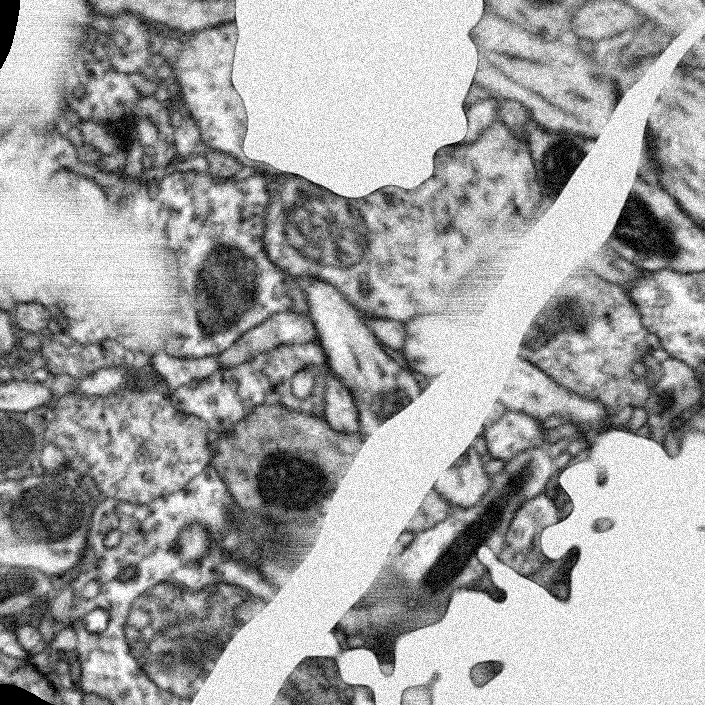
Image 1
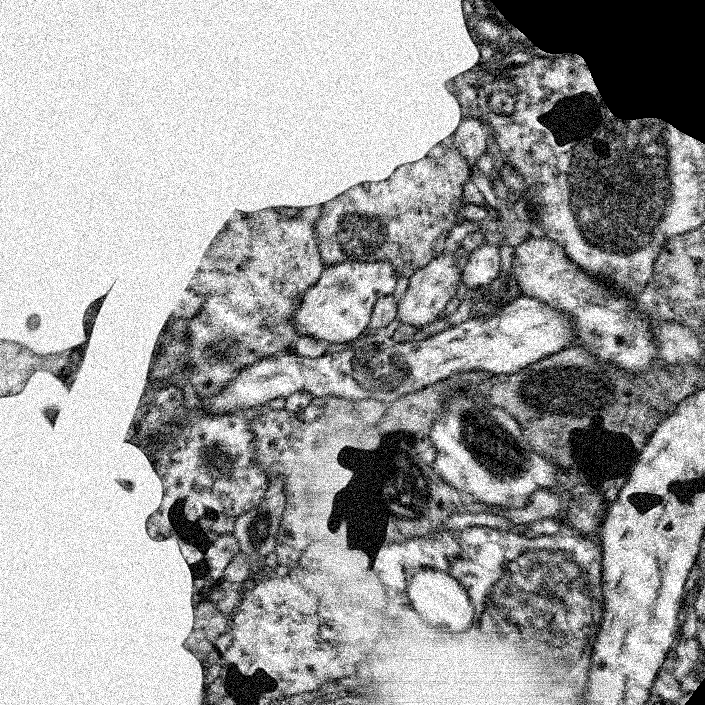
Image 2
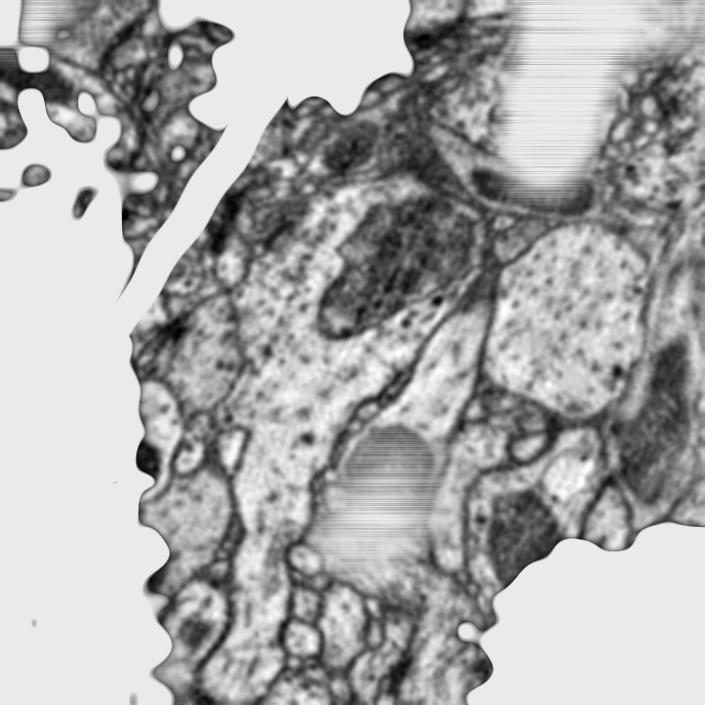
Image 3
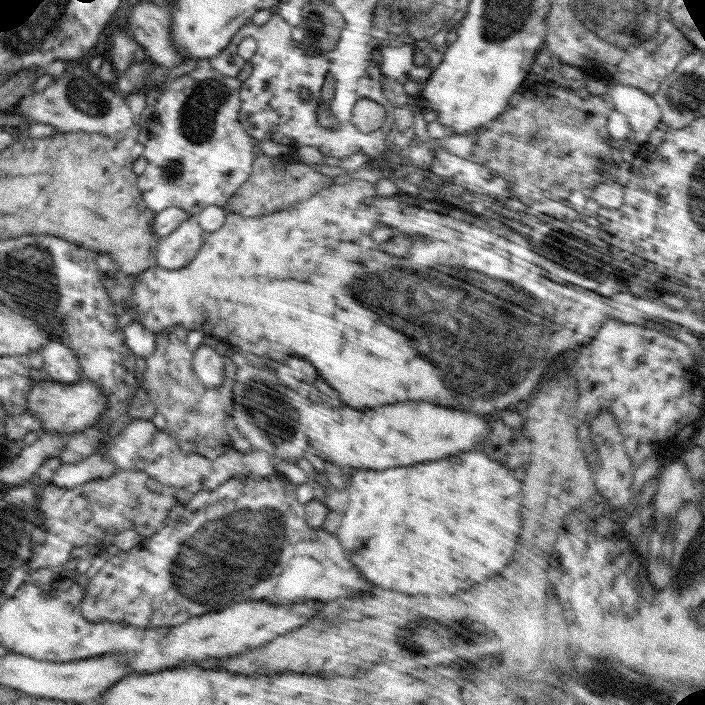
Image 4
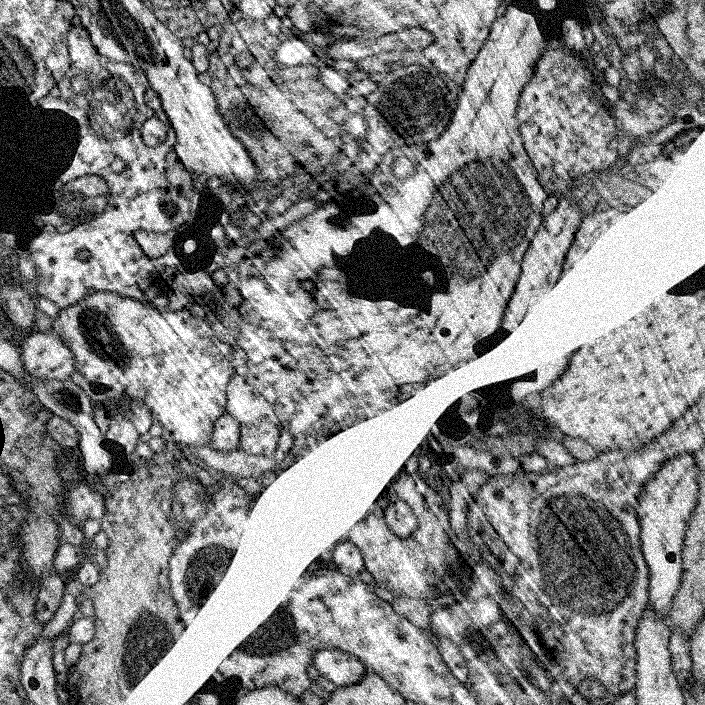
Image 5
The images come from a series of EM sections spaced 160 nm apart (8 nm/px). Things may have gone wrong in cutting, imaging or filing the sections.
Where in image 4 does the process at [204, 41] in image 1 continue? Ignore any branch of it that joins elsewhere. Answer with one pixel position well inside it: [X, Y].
[418, 529]

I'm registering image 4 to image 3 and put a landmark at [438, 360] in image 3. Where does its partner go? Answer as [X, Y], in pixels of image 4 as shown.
[372, 423]

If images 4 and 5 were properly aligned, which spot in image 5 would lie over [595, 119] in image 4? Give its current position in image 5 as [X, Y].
[253, 38]

